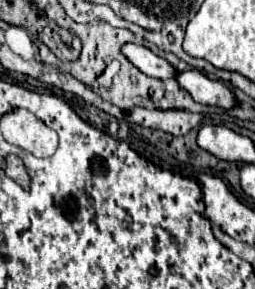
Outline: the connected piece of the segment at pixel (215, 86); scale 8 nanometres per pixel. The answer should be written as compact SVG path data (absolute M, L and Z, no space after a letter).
M198 70L180 72L178 84L200 104L216 106L216 108L224 108L224 110L230 110L238 104L236 96L232 94L232 90L224 82L210 80L208 76L204 76Z

